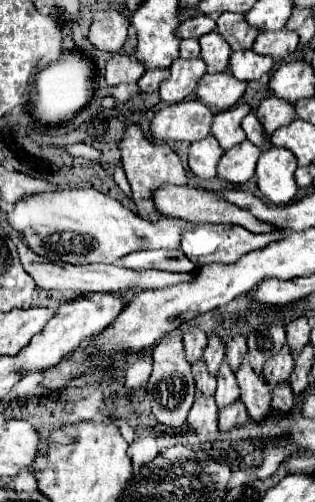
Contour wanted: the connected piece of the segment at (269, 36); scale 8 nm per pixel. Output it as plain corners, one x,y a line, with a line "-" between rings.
286,28
276,32
260,32
254,40
252,50
262,56
272,56
276,62
290,56
298,46
298,36

